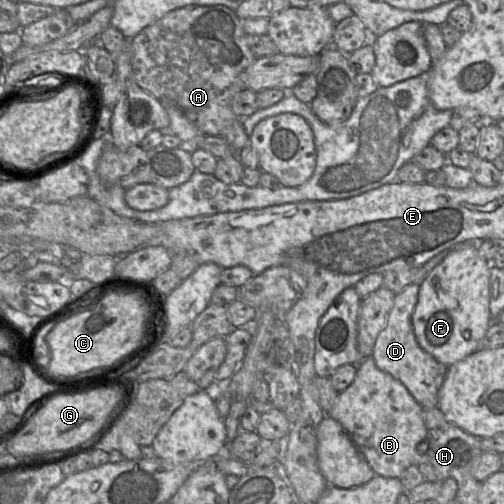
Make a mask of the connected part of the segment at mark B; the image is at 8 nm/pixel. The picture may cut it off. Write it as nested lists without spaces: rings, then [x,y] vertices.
[[[367,357],[358,364],[353,382],[338,394],[332,409],[326,415],[343,426],[375,475],[399,478],[406,468],[424,461],[424,454],[418,450],[420,443],[428,442],[423,409],[402,382],[380,370],[375,361]]]

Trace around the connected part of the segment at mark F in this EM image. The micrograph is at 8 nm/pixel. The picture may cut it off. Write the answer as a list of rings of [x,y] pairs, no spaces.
[[[471,239],[453,246],[420,284],[418,300],[411,318],[414,333],[419,345],[446,366],[450,366],[478,350],[480,341],[493,321],[489,309],[491,263],[481,257],[477,250],[477,246],[484,240]]]

